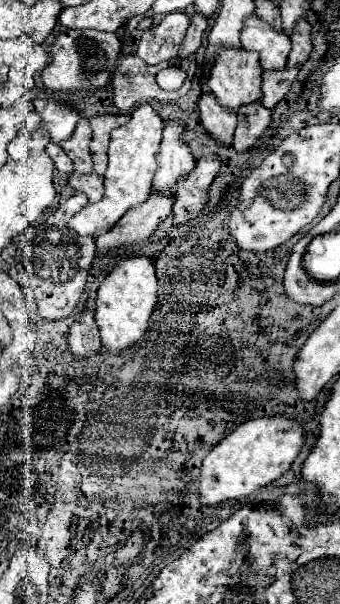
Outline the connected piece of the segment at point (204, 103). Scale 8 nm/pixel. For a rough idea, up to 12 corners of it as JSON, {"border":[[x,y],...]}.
{"border":[[213,94],[201,96],[201,126],[231,146],[237,116],[219,108]]}

